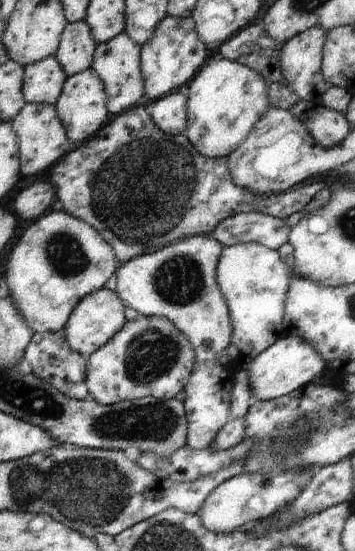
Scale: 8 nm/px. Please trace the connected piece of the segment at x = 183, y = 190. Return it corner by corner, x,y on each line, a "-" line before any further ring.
143,106
132,107
121,115
113,116
98,132
53,164
50,172
51,183
56,188
55,198
62,202
63,211
95,228
113,248
119,265
180,239
212,235
213,230
224,219
240,213
261,212
286,220
301,211
314,195
329,183
301,183
298,188
286,192
254,194
251,190
240,188
233,183
227,157
205,157
184,135
162,132

